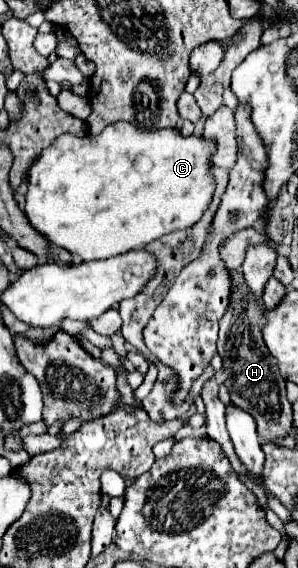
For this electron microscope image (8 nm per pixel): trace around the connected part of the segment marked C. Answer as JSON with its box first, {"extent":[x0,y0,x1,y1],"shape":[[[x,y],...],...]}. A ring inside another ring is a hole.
{"extent":[24,122,216,262],"shape":[[[116,122],[110,124],[108,128],[104,128],[104,132],[100,132],[98,136],[60,136],[54,140],[52,146],[48,146],[40,160],[32,166],[30,170],[30,184],[28,184],[28,194],[26,194],[26,206],[24,206],[24,214],[30,222],[30,226],[40,232],[42,236],[46,236],[54,246],[64,248],[76,256],[80,256],[82,260],[90,262],[90,260],[104,260],[104,258],[112,258],[130,250],[140,250],[146,244],[150,244],[152,240],[158,240],[164,234],[170,234],[174,230],[182,230],[182,228],[190,228],[192,224],[196,224],[200,220],[200,216],[204,214],[204,208],[208,208],[212,194],[214,194],[214,178],[210,174],[210,154],[216,150],[216,146],[212,146],[212,140],[204,140],[202,136],[188,136],[182,138],[180,132],[172,132],[172,130],[160,130],[160,132],[140,132],[136,128],[132,128],[132,124],[124,124],[124,122]]]}

